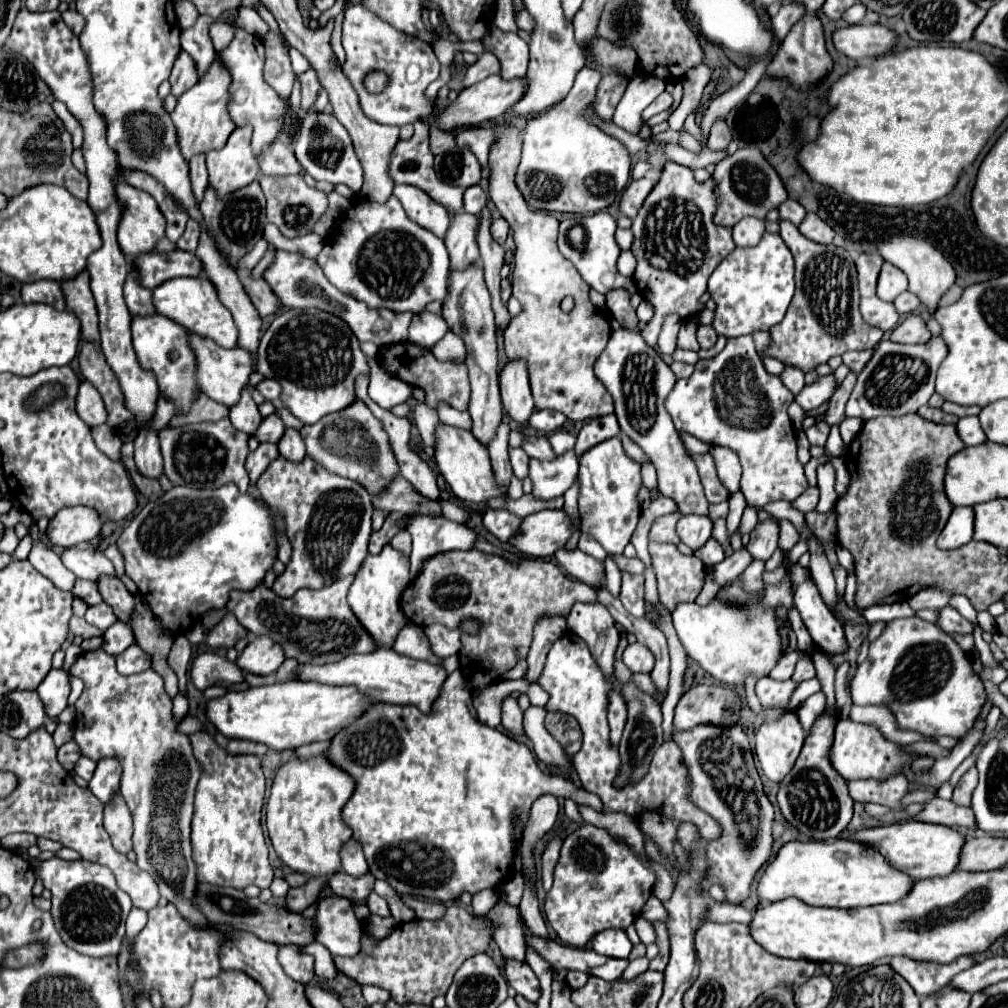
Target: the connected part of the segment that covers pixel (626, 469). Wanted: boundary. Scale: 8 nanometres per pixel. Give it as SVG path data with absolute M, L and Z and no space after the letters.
M617 436L595 444L591 450L579 456L579 512L583 516L581 530L585 534L591 534L607 554L613 556L623 554L623 548L631 542L631 534L636 529L641 514L641 506L637 500L639 488L641 488L641 466L623 454L623 446Z

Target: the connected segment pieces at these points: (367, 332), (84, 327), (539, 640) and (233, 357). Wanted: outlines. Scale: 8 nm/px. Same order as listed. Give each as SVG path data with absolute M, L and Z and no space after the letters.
M279 250L275 256L275 262L263 274L263 278L269 282L271 290L283 302L285 308L319 308L319 310L337 314L351 326L351 330L359 338L359 342L375 342L377 346L385 346L385 344L407 340L407 328L413 318L411 312L393 312L387 308L369 310L367 304L363 304L363 302L339 292L335 286L331 286L331 282L325 278L323 270L317 266L315 260L303 258L301 254Z
M83 270L75 280L61 282L67 310L75 312L81 320L81 336L85 342L93 342L99 346L99 320L97 320L97 308L95 300L89 288L87 270Z
M543 618L539 620L539 624L535 626L535 636L533 636L533 644L527 656L527 672L525 672L525 680L529 682L537 682L539 674L543 672L545 666L545 658L547 652L551 648L551 644L555 644L557 638L561 638L565 634L567 626L565 626L565 618Z
M189 332L191 338L191 348L195 352L197 358L197 380L201 390L215 402L225 404L227 408L231 408L235 402L239 402L239 396L243 392L243 388L249 382L249 372L251 372L251 354L247 354L247 350L243 348L221 348L217 346L213 340L209 338L199 338L195 334Z

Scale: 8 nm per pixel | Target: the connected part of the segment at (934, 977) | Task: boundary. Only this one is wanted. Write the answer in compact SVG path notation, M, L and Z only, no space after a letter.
M893 958L891 966L897 974L901 974L917 992L917 996L927 998L935 996L939 990L943 990L949 980L959 974L961 970L967 970L973 966L975 960L971 958L959 958L951 962L951 966L939 966L937 962L915 962L913 958Z

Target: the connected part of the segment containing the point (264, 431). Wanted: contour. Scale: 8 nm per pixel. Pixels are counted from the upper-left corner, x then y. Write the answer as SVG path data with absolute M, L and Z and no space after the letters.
M273 414L273 416L267 416L261 422L261 426L259 426L255 436L259 438L259 442L273 442L273 444L277 444L279 438L283 436L283 430L285 430L285 424L283 424L281 416Z

